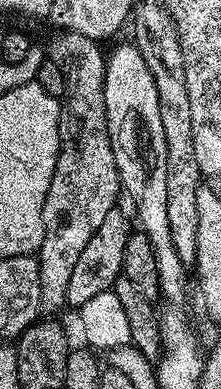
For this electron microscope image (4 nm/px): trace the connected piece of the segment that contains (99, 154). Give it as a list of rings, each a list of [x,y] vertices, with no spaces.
[[[57,31],[57,36],[46,44],[46,56],[49,61],[57,64],[58,69],[67,80],[67,93],[63,97],[62,107],[58,112],[58,145],[60,153],[56,159],[54,178],[50,182],[50,190],[46,194],[44,203],[44,240],[38,249],[40,261],[40,285],[42,298],[40,299],[43,311],[56,314],[68,303],[70,277],[74,265],[86,247],[86,242],[102,226],[106,214],[110,214],[117,207],[116,199],[122,196],[118,166],[114,162],[114,150],[110,146],[108,133],[108,119],[106,118],[106,102],[104,101],[104,66],[106,52],[97,41],[86,38],[86,34],[77,32]]]

